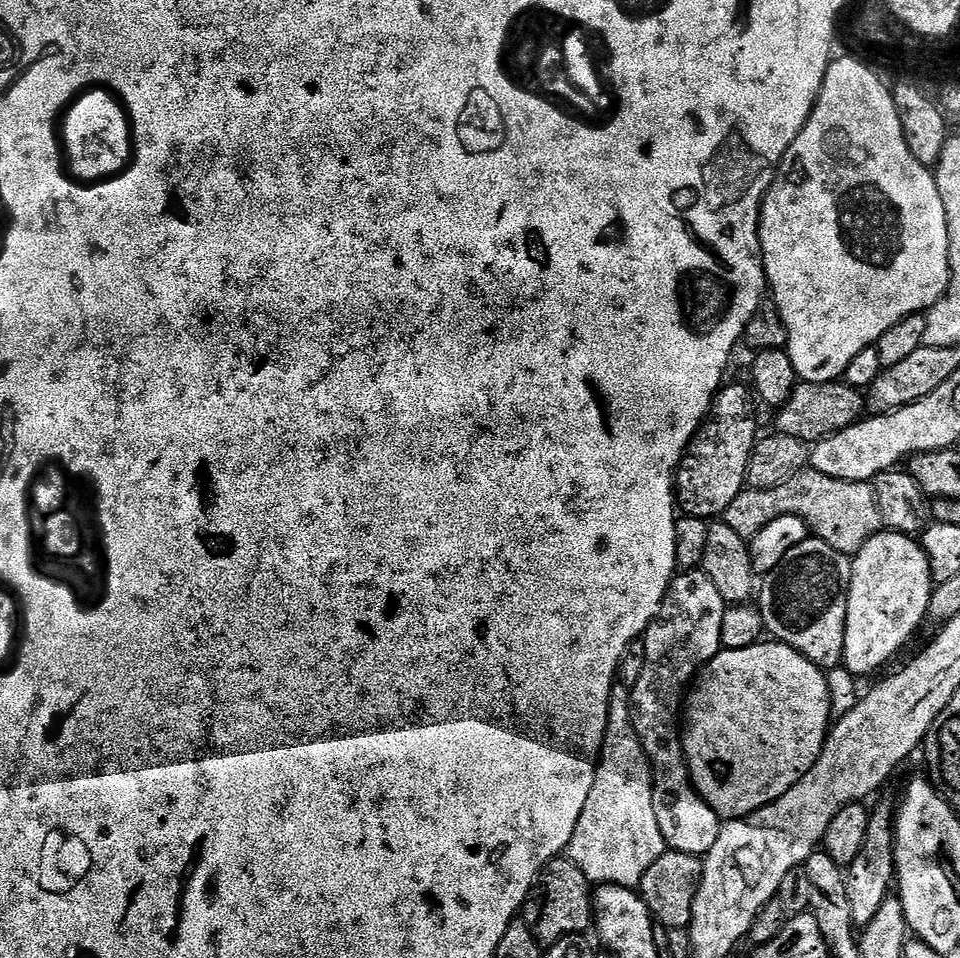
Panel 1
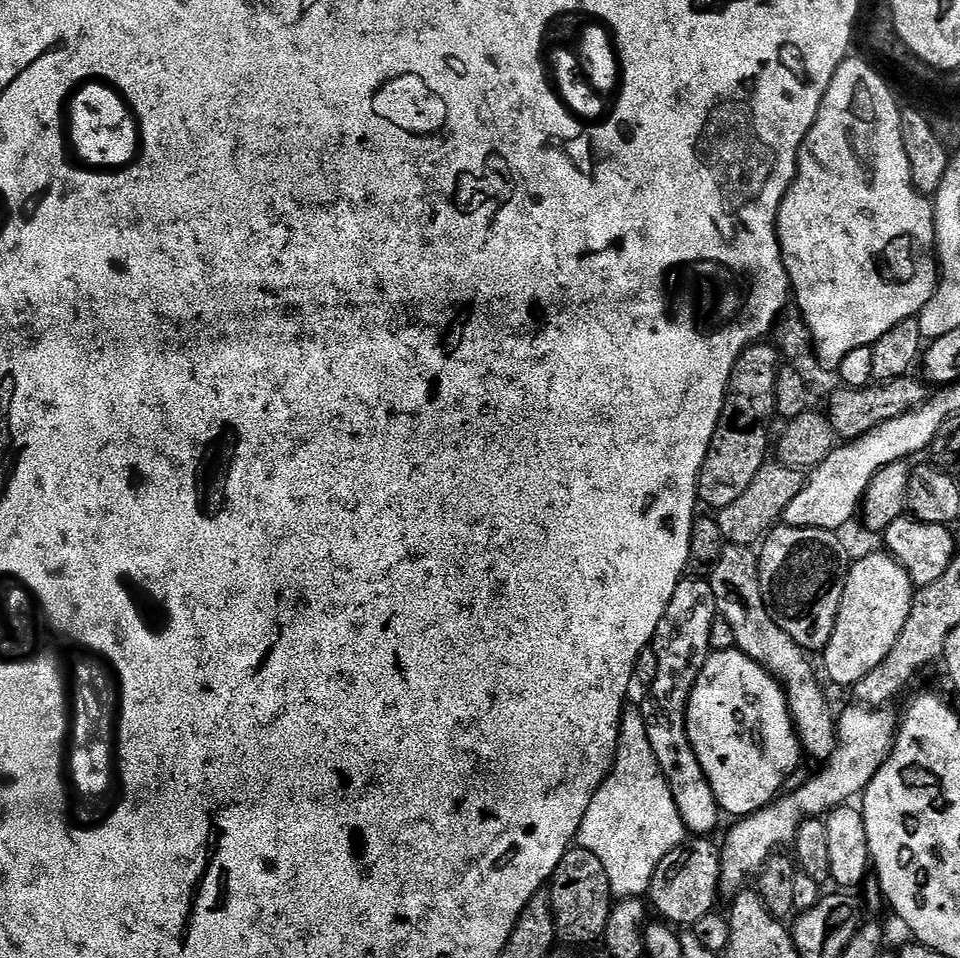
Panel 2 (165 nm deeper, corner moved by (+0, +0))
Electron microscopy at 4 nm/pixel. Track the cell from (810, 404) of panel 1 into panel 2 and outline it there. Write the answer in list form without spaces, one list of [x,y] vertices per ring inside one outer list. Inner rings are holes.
[[[909,374],[899,376],[898,379],[881,381],[879,384],[871,384],[865,388],[847,389],[841,388],[828,399],[828,417],[832,429],[841,441],[847,442],[864,436],[870,430],[877,428],[884,421],[900,417],[902,414],[912,412],[929,399],[930,388],[923,379]]]

